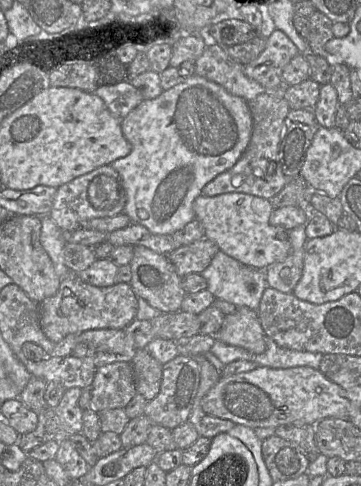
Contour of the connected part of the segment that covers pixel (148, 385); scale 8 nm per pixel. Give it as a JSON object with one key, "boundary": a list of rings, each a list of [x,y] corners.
{"boundary":[[[138,349],[131,360],[134,369],[137,393],[147,401],[159,392],[162,379],[162,365],[145,349]]]}

